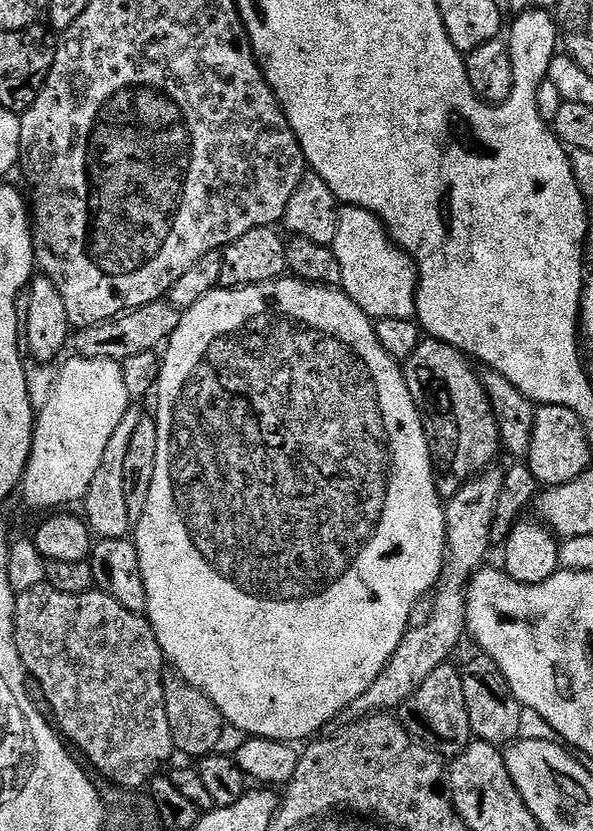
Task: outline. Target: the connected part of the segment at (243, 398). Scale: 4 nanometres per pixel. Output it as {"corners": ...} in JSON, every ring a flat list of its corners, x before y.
{"corners":[[295,278,271,280,265,284,255,284,245,288,217,287,215,291,206,294,200,301,190,305,181,315,177,329,169,337,162,352,160,383,154,392,155,400,154,415,158,426,158,459,154,462,154,482,150,482,150,498,146,498,146,510,140,521,134,525,134,543,138,550,142,582,146,586,146,602,148,603,146,619,158,638,158,646,162,650,165,661,171,665,176,675,186,682,190,682,190,686,202,690,202,694,206,694,206,698,210,698,210,702,214,702,214,706,218,706,225,721,231,727,233,724,238,731,245,732,243,734,245,737,285,742,311,741,317,734,323,733,325,731,323,728,327,724,331,725,335,721,336,715,342,710,346,710,346,706,350,706,350,702,354,702,354,698,362,698,362,694,366,694,366,690,370,690,374,678,378,678,378,674,382,674,386,662,394,654,398,642,402,642,404,633,408,631,410,610,435,589,436,582,440,579,444,569,444,557,448,545,446,542,446,518,444,517,445,505,440,499,432,477,432,455,426,442,424,423,420,421,420,411,414,406,414,398,404,381,401,365,382,348,370,317,339,287,308,284,304,280]]}

